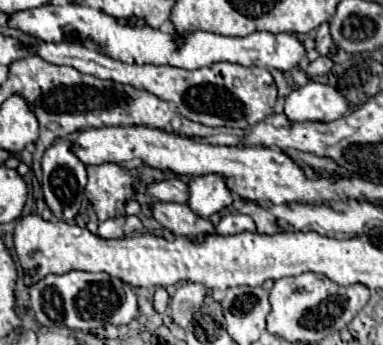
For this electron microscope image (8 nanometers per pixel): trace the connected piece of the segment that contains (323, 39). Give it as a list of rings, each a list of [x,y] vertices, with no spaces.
[[[322,24],[314,36],[316,40],[316,52],[320,56],[328,56],[330,52],[330,46],[332,46],[332,38],[330,38],[330,32],[328,32],[328,24]]]

